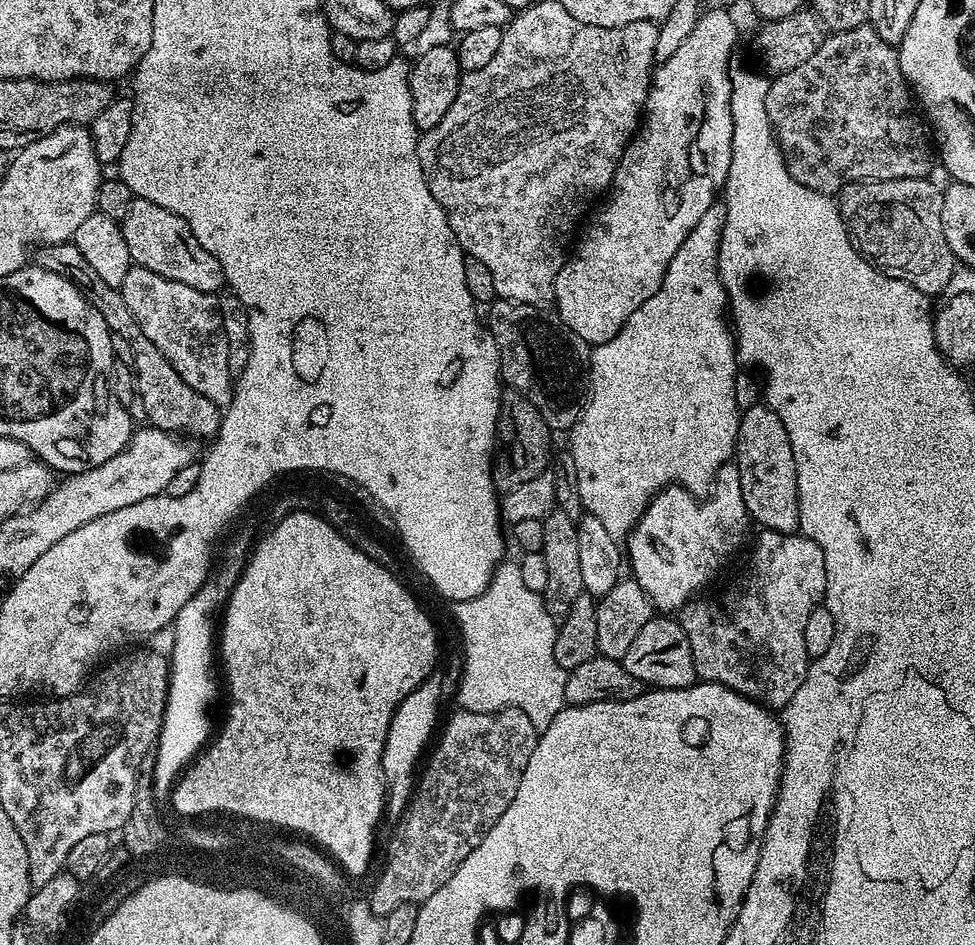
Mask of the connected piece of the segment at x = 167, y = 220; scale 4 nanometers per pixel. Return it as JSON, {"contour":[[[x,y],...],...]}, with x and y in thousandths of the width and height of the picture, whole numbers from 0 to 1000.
{"contour":[[[137,210],[133,214],[133,223],[127,233],[122,234],[122,239],[138,283],[158,286],[158,290],[166,290],[166,294],[199,303],[199,307],[222,311],[231,304],[224,273],[219,273],[215,265],[208,262],[207,256],[199,252],[195,239],[191,239],[191,235],[183,231],[183,226],[166,222],[166,218],[158,218],[158,214],[153,212]]]}

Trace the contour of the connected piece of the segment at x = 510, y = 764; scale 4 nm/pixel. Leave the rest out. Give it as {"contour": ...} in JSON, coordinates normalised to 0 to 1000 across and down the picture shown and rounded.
{"contour":[[[517,749],[513,753],[477,753],[468,751],[459,762],[459,767],[450,776],[433,816],[425,830],[423,846],[414,863],[404,873],[402,890],[398,893],[398,911],[394,914],[394,924],[386,931],[386,941],[379,948],[384,967],[395,970],[409,957],[432,958],[441,950],[482,908],[486,895],[503,883],[503,874],[519,861],[519,853],[527,849],[527,840],[531,840],[531,832],[535,828],[535,819],[539,815],[539,806],[544,806],[544,798],[548,798],[552,771],[539,760],[539,756],[530,749]]]}

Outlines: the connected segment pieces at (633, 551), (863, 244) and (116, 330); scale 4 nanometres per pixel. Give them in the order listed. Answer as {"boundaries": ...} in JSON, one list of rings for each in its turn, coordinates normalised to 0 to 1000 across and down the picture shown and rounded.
{"boundaries":[[[[754,490],[742,491],[734,498],[734,508],[721,528],[711,525],[696,512],[687,512],[669,526],[665,538],[656,545],[655,552],[643,568],[642,597],[644,601],[648,600],[647,613],[652,614],[654,620],[658,620],[670,644],[681,650],[696,649],[707,635],[721,628],[718,625],[737,607],[738,600],[746,595],[747,588],[754,586],[755,579],[762,574],[763,566],[767,563],[767,554],[769,556],[769,547],[761,527],[759,503]]],[[[925,188],[868,195],[859,204],[859,219],[870,249],[891,279],[959,315],[969,308],[983,276],[966,248],[965,200],[954,192]]],[[[71,256],[68,258],[46,258],[38,261],[35,267],[35,275],[40,283],[68,294],[76,304],[81,305],[82,309],[92,320],[92,324],[96,324],[96,328],[101,328],[101,332],[105,332],[112,349],[116,353],[124,356],[132,364],[133,375],[135,376],[135,399],[139,402],[139,422],[143,431],[148,431],[148,436],[152,439],[151,448],[155,452],[164,453],[168,457],[184,459],[189,463],[202,461],[203,465],[212,467],[214,463],[221,462],[223,455],[226,453],[227,429],[215,425],[215,421],[207,421],[207,417],[195,413],[195,408],[191,408],[191,404],[187,404],[183,392],[178,392],[178,387],[174,387],[174,379],[170,379],[170,375],[166,375],[166,370],[162,370],[162,366],[158,366],[158,362],[154,362],[154,358],[150,358],[146,345],[142,345],[142,337],[137,337],[137,332],[133,332],[133,324],[129,324],[129,315],[125,315],[122,305],[111,302],[92,283],[92,277],[88,277],[88,272],[80,266],[78,258]]]]}

